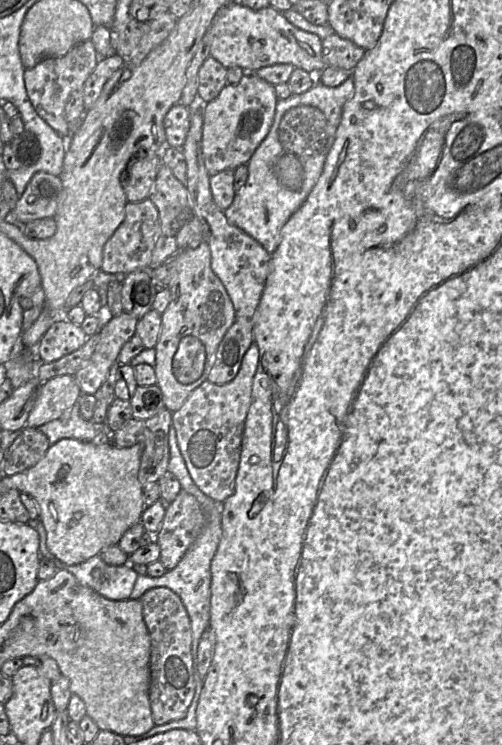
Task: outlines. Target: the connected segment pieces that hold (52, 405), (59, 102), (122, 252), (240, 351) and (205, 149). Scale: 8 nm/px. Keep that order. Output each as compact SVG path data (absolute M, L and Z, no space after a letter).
M72 375L55 376L43 382L26 426L38 428L60 418L76 403L81 394L75 377Z
M91 40L74 46L66 55L47 57L36 66L26 69L24 81L28 97L38 115L43 118L62 137L71 136L71 125L65 118L65 106L74 91L82 91L85 81L95 70L100 56Z
M151 199L127 202L123 222L104 245L101 270L111 274L128 274L139 268L147 268L159 235L159 213Z
M236 317L221 340L207 380L214 384L226 384L239 372L242 359L253 343L253 322L249 318Z
M246 72L237 85L227 84L219 95L202 105L202 154L209 175L236 169L250 158L268 134L278 98L272 84L253 72Z

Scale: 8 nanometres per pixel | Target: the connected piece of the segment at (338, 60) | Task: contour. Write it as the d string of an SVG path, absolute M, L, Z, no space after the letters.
M336 33L322 40L322 58L325 66L352 71L364 55L363 48Z

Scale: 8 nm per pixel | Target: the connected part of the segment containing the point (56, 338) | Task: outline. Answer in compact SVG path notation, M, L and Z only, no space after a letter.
M67 318L55 321L42 336L36 347L40 362L53 362L84 345L88 336L80 325Z

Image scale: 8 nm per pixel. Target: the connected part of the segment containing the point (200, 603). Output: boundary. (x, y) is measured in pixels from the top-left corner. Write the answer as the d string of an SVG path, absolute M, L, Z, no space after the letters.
M172 423L169 429L169 450L170 458L168 463L168 470L178 478L181 488L187 493L193 495L198 501L205 516L205 526L195 542L191 545L191 547L188 549L188 551L185 553L175 568L167 570L166 573L160 577L138 575L133 590L130 594L130 598L139 599L147 590L156 587L167 587L175 592L183 602L190 619L192 634L192 656L194 656L199 646L200 638L203 632L209 626L211 597L210 566L222 535L222 504L217 503L205 495L193 482L187 470L185 461L181 455L177 443L176 431Z

